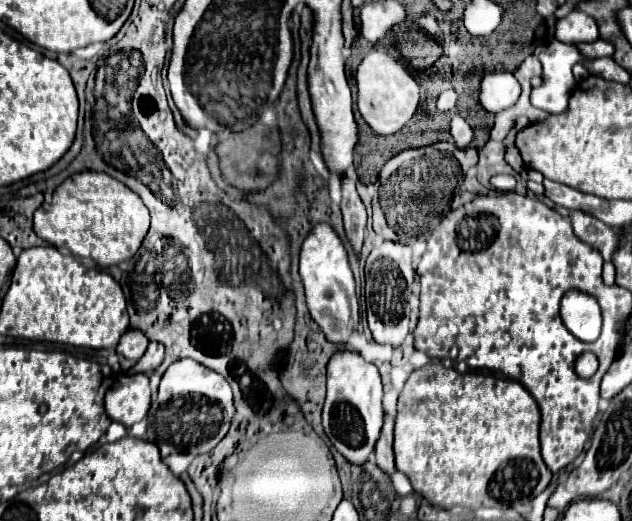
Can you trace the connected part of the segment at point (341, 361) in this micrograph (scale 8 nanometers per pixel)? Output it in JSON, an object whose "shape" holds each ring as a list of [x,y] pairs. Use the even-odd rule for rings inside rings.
{"shape":[[[349,349],[335,351],[327,365],[327,399],[323,405],[323,427],[325,427],[329,441],[335,445],[335,449],[339,453],[343,453],[347,457],[347,461],[351,461],[351,463],[369,461],[369,455],[375,447],[375,441],[377,441],[377,437],[381,433],[381,425],[383,425],[381,399],[383,399],[383,387],[381,387],[379,369],[373,363],[367,363],[357,351],[349,351]]]}

